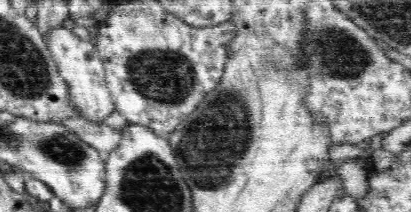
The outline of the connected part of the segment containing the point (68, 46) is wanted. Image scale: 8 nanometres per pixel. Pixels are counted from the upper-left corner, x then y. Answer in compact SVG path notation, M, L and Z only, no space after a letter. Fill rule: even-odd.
M64 25L48 31L43 41L57 64L60 76L68 85L70 101L80 111L80 117L94 122L103 122L111 112L114 112L115 104L106 84L102 59L95 49L95 45L91 41L82 41Z

